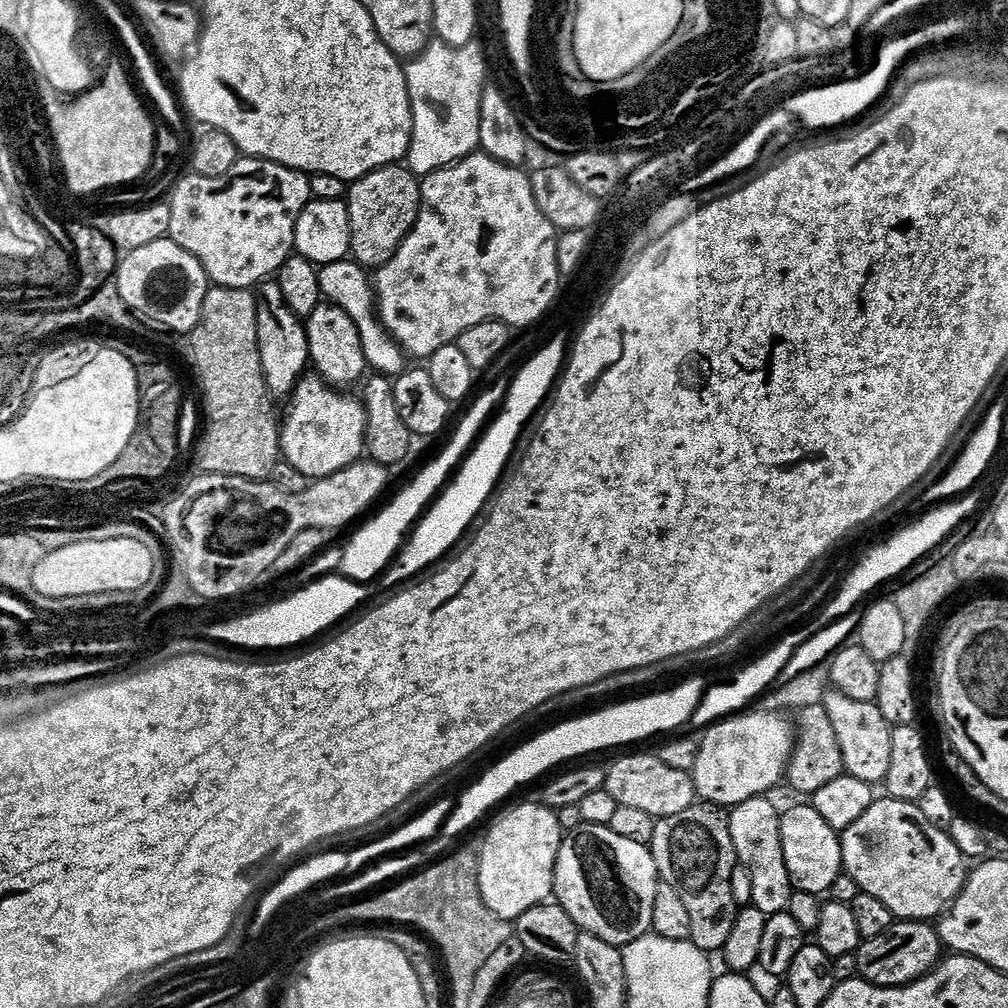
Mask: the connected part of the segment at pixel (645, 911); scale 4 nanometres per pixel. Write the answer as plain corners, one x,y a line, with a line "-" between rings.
584,824
575,832
567,833
560,845
554,874
554,900
570,914
581,933
596,935
612,945
627,946
652,932
654,898
661,883
660,871
656,869
649,845
621,838
610,826

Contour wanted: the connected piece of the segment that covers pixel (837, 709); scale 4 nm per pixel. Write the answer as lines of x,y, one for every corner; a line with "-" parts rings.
830,688
827,691
825,696
821,697
820,703
829,718
834,720
834,731
841,746
845,773
873,786
883,785
890,770
893,725
885,720
881,708
875,701
858,702
857,699
846,698
836,689

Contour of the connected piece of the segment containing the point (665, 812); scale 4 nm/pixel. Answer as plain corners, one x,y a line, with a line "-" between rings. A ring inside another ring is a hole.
659,755
624,756
616,760
612,768
607,769
606,791
612,795
614,802
620,806
631,806
657,818
682,814
682,810
690,810
697,803
696,781
691,775
682,770
673,770
660,760

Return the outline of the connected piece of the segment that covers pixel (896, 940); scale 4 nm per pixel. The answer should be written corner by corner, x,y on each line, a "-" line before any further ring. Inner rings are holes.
905,920
893,924
892,928
886,930
886,934
882,934
879,938
863,941
855,953
858,958
858,973
868,983
877,984
879,988
905,988
936,969
942,959
942,945
939,931
931,923

